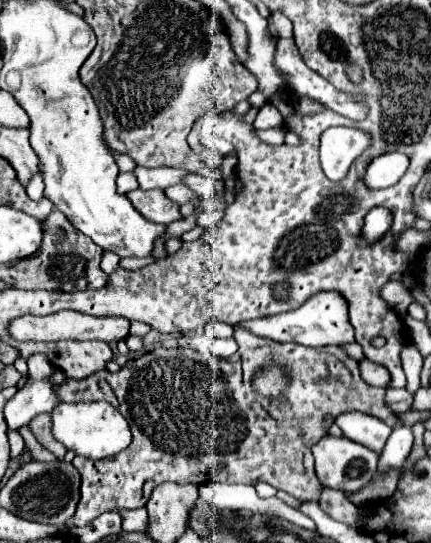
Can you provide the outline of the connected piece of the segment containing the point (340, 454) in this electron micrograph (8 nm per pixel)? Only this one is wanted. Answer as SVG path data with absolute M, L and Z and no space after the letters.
M328 434L318 444L314 444L314 462L316 462L316 476L322 482L322 486L356 492L372 480L372 476L376 472L378 456L376 456L376 452L372 452L372 450L364 448L362 444L356 444L344 436L336 438L336 436Z

